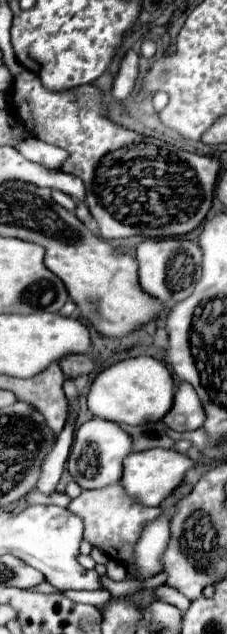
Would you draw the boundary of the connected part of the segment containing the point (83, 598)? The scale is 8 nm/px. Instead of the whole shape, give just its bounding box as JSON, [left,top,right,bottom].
[66,590,111,605]

